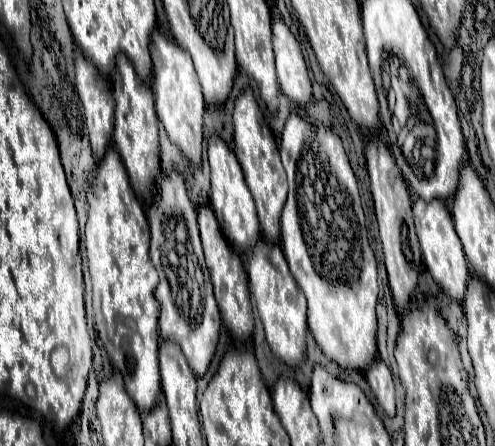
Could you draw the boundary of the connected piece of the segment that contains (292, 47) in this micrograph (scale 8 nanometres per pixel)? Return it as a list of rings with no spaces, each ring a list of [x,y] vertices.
[[[276,19],[272,23],[272,43],[276,57],[276,75],[282,93],[296,105],[308,107],[312,97],[308,69],[296,37],[290,33],[282,19]]]

